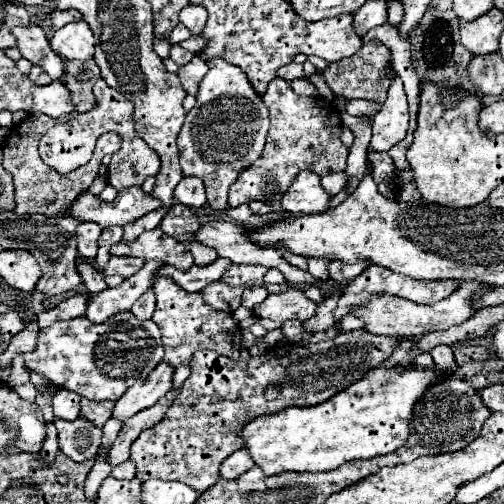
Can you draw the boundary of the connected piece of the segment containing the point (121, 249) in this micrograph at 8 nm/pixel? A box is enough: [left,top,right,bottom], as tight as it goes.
[111,228,193,270]

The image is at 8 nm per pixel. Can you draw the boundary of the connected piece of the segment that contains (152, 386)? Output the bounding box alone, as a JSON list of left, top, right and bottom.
[113,362,173,422]

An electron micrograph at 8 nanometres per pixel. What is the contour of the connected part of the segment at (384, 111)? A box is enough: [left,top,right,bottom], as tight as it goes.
[369,74,409,152]

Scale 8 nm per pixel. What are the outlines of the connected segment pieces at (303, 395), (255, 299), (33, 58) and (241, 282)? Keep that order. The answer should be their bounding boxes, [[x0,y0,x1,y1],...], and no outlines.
[[131,330,395,494],[241,286,269,309],[13,26,65,80],[221,264,267,286]]

